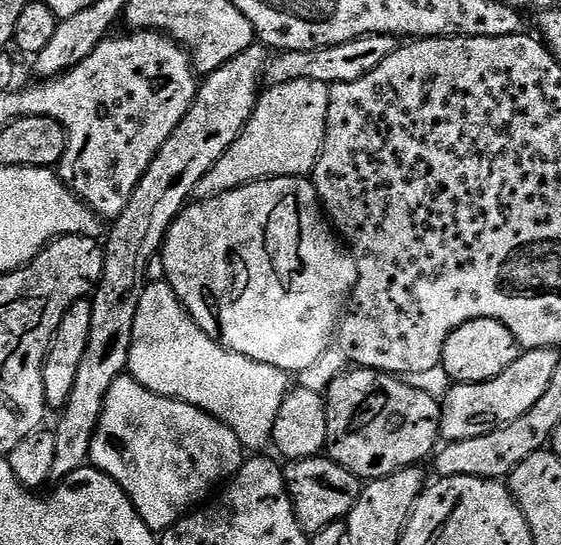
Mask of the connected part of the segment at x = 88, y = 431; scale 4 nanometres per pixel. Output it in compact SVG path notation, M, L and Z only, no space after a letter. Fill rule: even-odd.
M254 44L247 47L235 60L227 60L223 68L215 68L215 72L204 75L203 81L197 87L197 95L183 120L167 136L167 144L159 148L155 160L143 172L135 192L131 192L131 200L127 200L127 208L118 218L112 219L113 226L103 238L105 259L103 260L103 272L101 278L91 295L93 307L91 308L91 336L87 336L87 352L83 352L83 360L79 363L79 373L75 376L75 388L71 388L71 396L67 400L65 409L60 411L61 418L55 425L55 468L53 478L60 480L71 476L80 466L90 461L89 449L91 440L97 431L99 416L103 412L103 400L107 400L107 388L115 384L117 378L126 373L131 352L131 336L135 332L135 312L139 308L139 300L143 296L147 285L147 264L158 257L161 246L169 231L169 225L181 215L187 203L196 195L199 180L211 172L211 168L235 144L235 140L243 132L243 128L251 120L253 110L257 106L257 99L263 90L265 66L270 60L271 54L266 47Z

